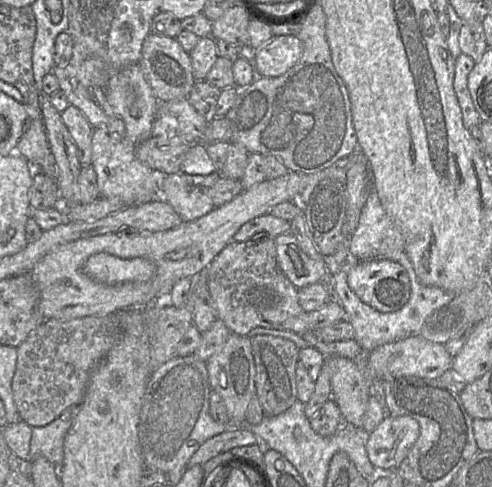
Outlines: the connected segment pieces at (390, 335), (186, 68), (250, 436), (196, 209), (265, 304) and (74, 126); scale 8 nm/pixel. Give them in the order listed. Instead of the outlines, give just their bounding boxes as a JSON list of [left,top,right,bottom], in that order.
[[332,251,456,352],[137,33,196,102],[187,429,261,468],[160,172,215,222],[208,236,314,336],[61,105,93,167]]

